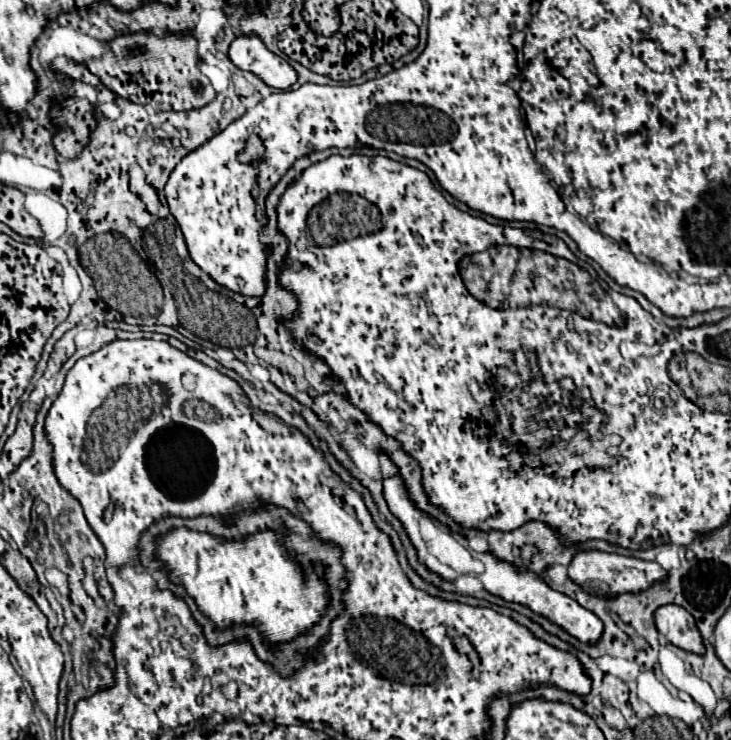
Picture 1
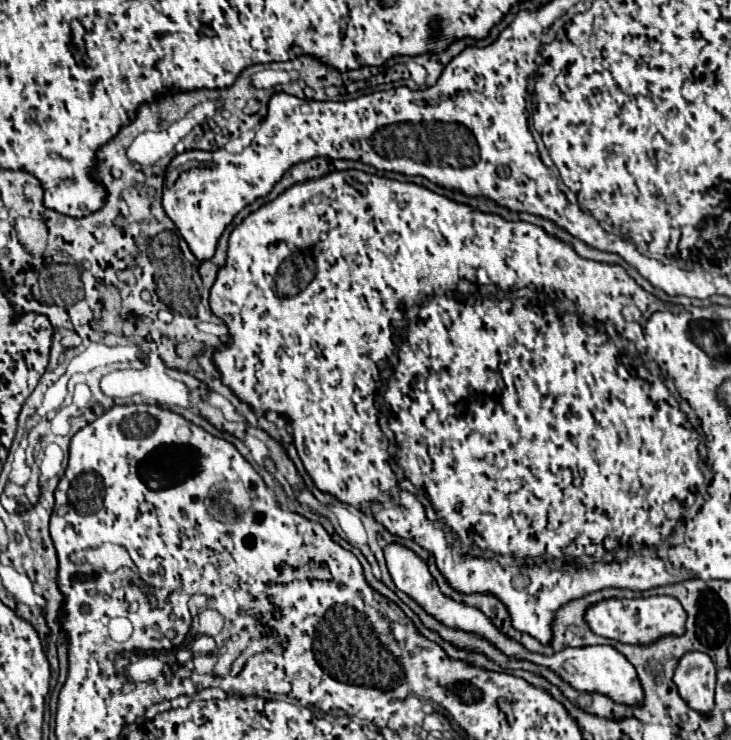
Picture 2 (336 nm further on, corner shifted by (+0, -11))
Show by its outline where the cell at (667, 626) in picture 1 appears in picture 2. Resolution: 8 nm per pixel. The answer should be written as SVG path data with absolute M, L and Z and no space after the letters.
M689 652L683 656L677 664L673 682L689 708L701 712L703 716L711 712L715 694L715 666L707 654Z

